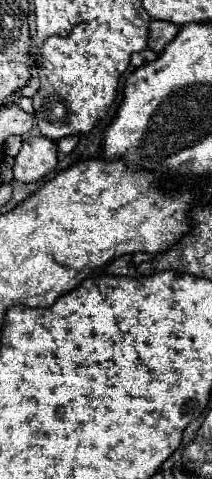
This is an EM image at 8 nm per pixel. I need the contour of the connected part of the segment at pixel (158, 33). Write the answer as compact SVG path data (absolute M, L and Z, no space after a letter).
M152 21L148 31L148 47L156 53L162 53L164 47L178 35L180 27L172 25L168 21Z

